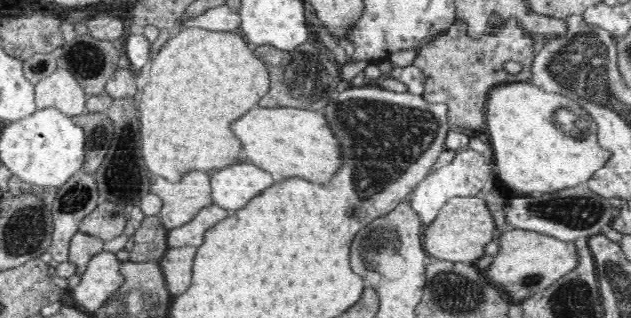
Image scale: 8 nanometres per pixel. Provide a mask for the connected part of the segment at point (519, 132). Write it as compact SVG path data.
M534 83L493 87L485 103L484 123L495 153L496 177L515 194L554 192L584 185L593 172L609 161L609 153L597 143L593 118L575 101L535 87Z

